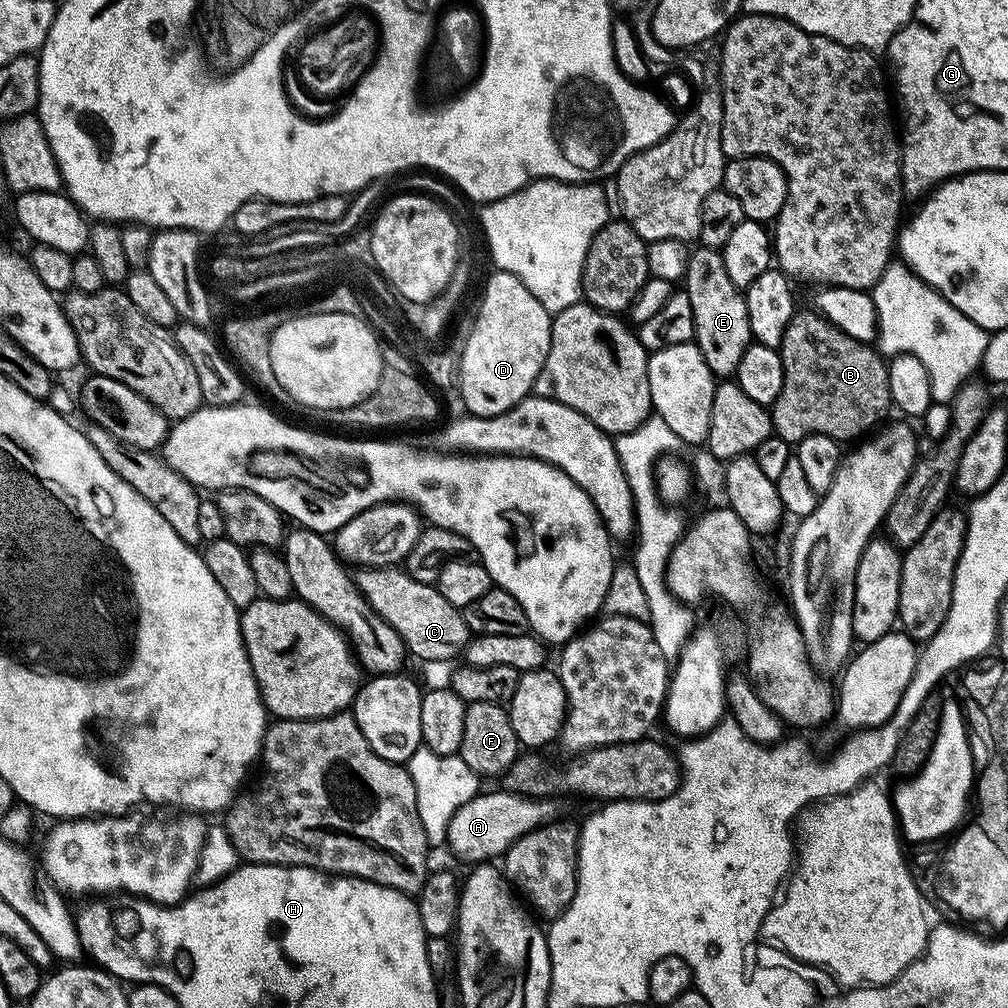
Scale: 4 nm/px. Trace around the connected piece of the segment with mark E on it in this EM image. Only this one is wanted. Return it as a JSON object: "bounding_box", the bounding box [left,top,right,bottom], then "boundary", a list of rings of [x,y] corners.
{"bounding_box":[682,246,753,378],"boundary":[[[696,246],[696,249],[693,247],[688,254],[682,288],[690,298],[696,327],[694,343],[700,348],[706,366],[716,378],[731,377],[753,339],[744,301],[745,293],[736,288],[734,282],[730,282],[730,274],[726,274],[723,251],[703,246]]]}

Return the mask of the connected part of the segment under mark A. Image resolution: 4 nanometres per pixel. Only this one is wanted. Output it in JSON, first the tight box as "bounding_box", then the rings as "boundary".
{"bounding_box":[446,790,557,862],"boundary":[[[507,790],[499,791],[481,791],[473,800],[466,802],[466,806],[462,806],[456,811],[448,827],[448,838],[446,841],[447,847],[452,847],[454,855],[461,856],[464,860],[472,860],[471,862],[488,862],[491,861],[491,856],[496,856],[496,858],[503,857],[515,840],[530,834],[535,828],[553,823],[557,819],[555,799],[518,796],[516,793]]]}

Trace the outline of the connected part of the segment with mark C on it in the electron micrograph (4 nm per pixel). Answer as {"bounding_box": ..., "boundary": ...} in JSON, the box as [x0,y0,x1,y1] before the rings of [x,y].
{"bounding_box":[354,567,470,660],"boundary":[[[403,567],[366,568],[355,573],[354,579],[366,602],[391,626],[402,638],[405,649],[420,660],[452,660],[468,647],[470,633],[464,621],[463,611],[455,608],[431,584],[423,584],[413,578]]]}

